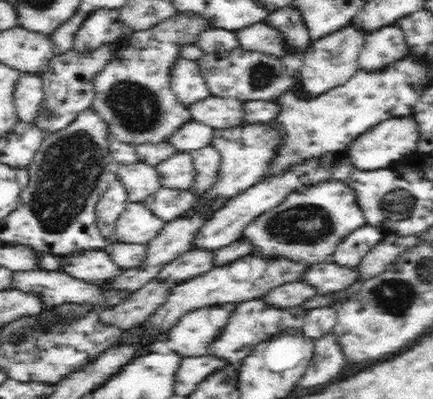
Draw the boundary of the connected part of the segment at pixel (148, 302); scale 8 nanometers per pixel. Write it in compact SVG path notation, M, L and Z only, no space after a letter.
M154 278L134 293L130 294L127 301L116 305L115 308L102 309L99 311L100 317L105 322L119 325L122 331L146 322L150 315L154 315L157 309L168 301L168 295L172 293L174 287L182 285L180 280L160 280Z

